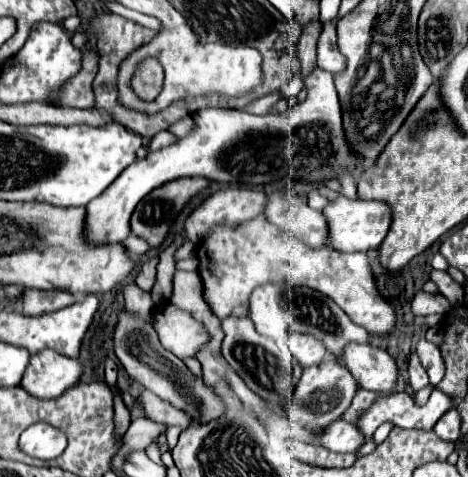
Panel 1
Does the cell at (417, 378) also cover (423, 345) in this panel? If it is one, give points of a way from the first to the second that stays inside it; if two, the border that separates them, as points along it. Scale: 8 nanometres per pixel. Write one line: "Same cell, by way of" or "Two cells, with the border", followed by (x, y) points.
Two cells, with the border (413, 350), (420, 358), (422, 367), (424, 367), (428, 374), (431, 386)

